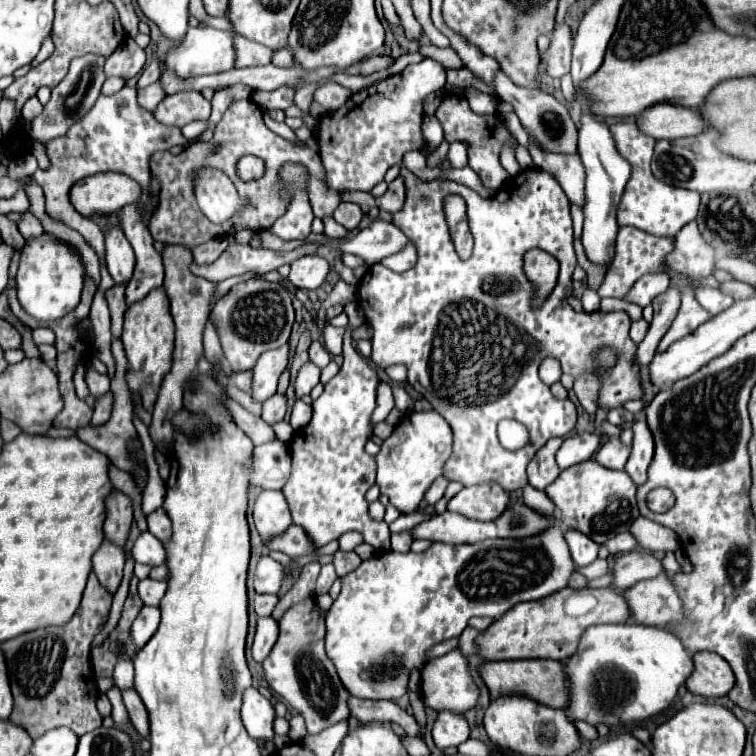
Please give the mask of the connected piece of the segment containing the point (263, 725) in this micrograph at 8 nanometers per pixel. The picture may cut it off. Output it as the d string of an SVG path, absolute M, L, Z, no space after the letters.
M250 686L242 696L242 722L252 738L268 738L268 742L274 736L272 730L274 720L274 708L270 700L266 700L258 688Z

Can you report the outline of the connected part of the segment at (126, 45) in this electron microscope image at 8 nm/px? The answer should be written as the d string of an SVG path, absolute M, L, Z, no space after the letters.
M126 38L122 42L122 46L106 58L106 64L104 64L104 72L106 76L120 76L120 78L134 78L136 74L140 74L140 70L144 68L144 62L146 62L146 56L144 56L144 50L132 40L132 38Z

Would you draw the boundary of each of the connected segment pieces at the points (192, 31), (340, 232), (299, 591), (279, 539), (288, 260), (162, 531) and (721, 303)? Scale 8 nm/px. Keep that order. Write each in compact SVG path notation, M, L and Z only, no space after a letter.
M188 28L184 42L174 48L174 52L166 54L166 64L180 74L180 78L192 78L200 74L218 74L232 70L236 62L236 48L234 48L234 32L232 30L216 30L216 28Z
M324 216L322 222L324 222L324 234L326 234L326 238L344 238L346 232L348 232L348 230L346 230L344 226L340 226L332 216Z
M314 560L314 562L310 562L310 564L306 564L306 566L302 568L301 576L293 585L292 590L286 592L286 594L278 600L278 604L276 604L274 612L272 612L272 618L280 620L282 614L284 614L294 602L300 602L302 598L312 596L312 594L316 592L316 578L318 578L320 568L322 568L322 564L320 564L318 560Z
M294 524L286 532L276 534L274 538L270 538L268 542L264 540L264 544L270 550L280 550L288 556L314 554L314 550L308 550L308 538L304 538L304 530L300 530L300 526L294 526Z
M230 242L226 252L212 264L190 264L190 272L196 276L202 276L212 282L222 282L230 276L240 276L250 270L256 274L276 270L282 264L292 264L296 258L314 254L316 246L302 246L292 252L276 252L276 250L254 250L248 244Z
M158 508L148 516L148 532L152 532L162 542L168 542L172 538L172 522L164 508Z
M710 286L698 288L696 300L698 300L712 316L720 314L722 310L726 310L726 308L730 308L730 306L734 304L734 300L732 300L728 294L724 294L724 292L718 290L718 288L710 288Z

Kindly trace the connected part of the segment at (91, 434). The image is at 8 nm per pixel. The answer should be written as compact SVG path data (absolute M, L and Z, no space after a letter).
M112 340L112 354L116 358L116 376L112 380L112 394L114 394L114 408L112 408L112 416L110 422L106 422L104 426L86 426L76 430L76 436L86 442L88 446L92 446L94 450L106 454L110 458L112 464L116 464L120 470L126 470L130 474L134 474L134 478L142 484L148 478L148 468L146 468L146 460L144 454L140 450L132 450L130 444L138 442L138 432L132 424L132 404L130 404L130 390L124 382L124 366L126 366L126 358L124 358L124 348L120 340Z

